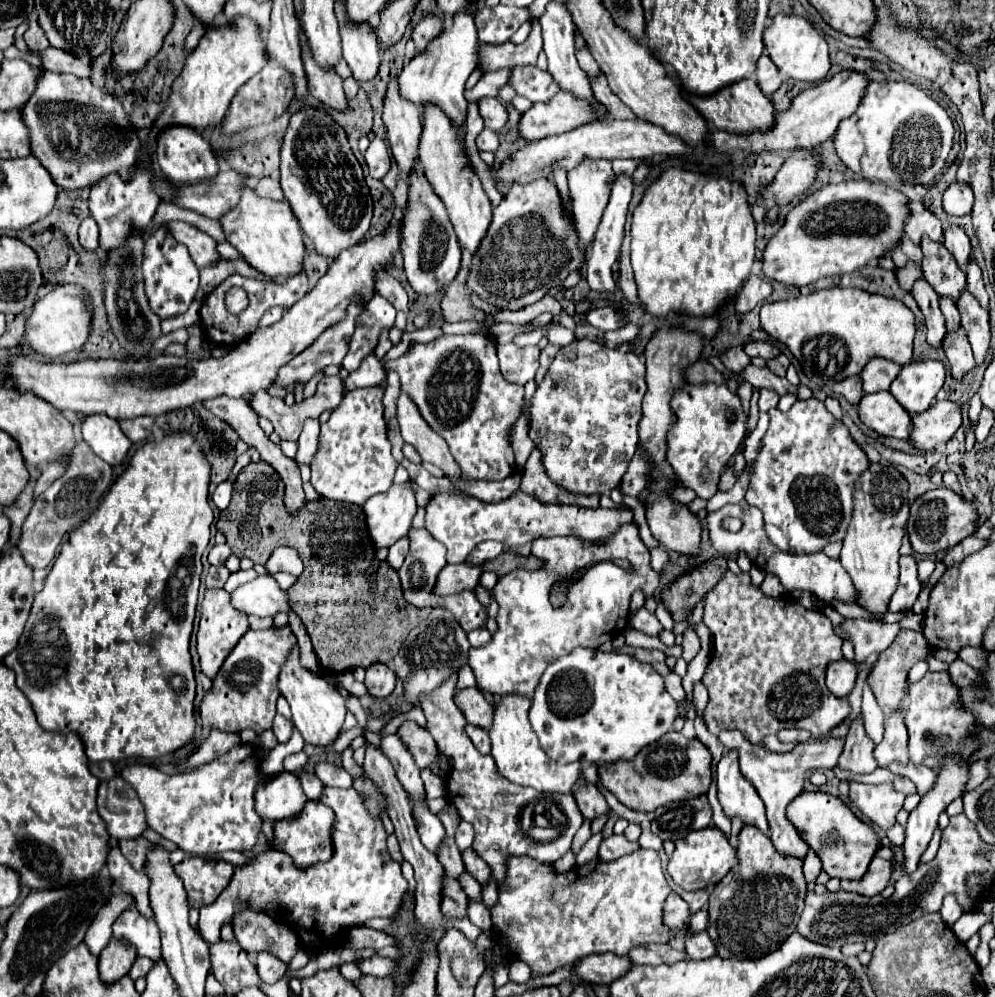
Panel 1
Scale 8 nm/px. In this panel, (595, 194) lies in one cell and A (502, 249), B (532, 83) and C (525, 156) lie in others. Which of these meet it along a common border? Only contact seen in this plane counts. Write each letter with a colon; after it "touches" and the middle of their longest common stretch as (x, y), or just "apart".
A: touches (575, 226)
B: apart
C: touches (590, 159)

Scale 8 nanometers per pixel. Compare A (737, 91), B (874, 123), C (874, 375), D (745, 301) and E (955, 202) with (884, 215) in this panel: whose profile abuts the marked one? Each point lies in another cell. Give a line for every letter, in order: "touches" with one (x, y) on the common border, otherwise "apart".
A: apart
B: touches (880, 182)
C: apart
D: touches (763, 277)
E: apart

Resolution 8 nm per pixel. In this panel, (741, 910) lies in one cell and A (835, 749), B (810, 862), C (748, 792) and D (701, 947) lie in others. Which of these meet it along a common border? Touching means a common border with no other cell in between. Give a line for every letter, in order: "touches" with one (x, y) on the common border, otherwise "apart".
A: touches (779, 852)
B: touches (803, 872)
C: touches (756, 827)
D: touches (712, 941)

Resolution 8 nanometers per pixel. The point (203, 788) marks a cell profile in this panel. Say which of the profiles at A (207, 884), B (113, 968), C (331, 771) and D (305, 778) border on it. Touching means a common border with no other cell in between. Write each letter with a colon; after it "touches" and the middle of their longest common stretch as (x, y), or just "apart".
A: touches (195, 855)
B: apart
C: apart
D: apart

